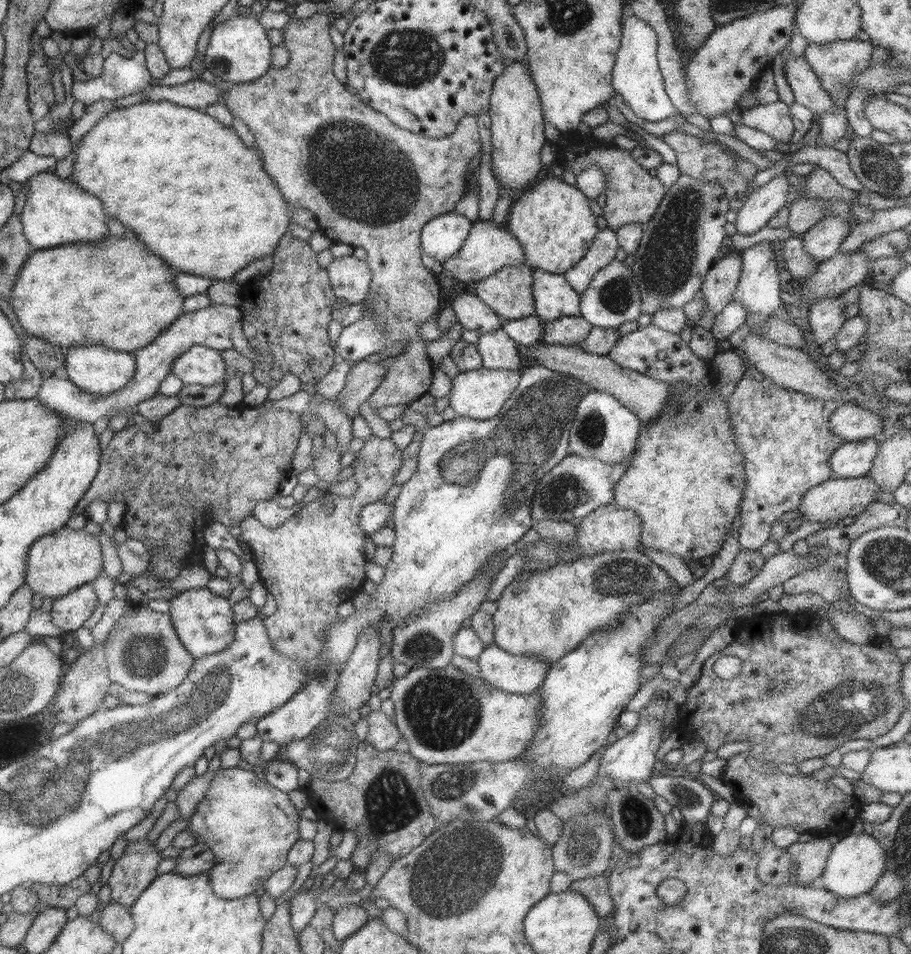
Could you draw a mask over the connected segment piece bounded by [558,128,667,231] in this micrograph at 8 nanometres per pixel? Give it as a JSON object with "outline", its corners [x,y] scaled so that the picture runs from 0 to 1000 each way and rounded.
{"outline":[[[634,134],[617,140],[626,146],[620,154],[614,152],[613,167],[620,178],[627,178],[633,184],[644,176],[655,174],[664,182],[666,194],[663,200],[665,216],[662,218],[662,227],[666,231],[666,237],[670,240],[675,242],[692,234],[707,235],[718,226],[732,200],[726,183],[716,184],[711,177],[706,176],[696,168],[692,162],[692,157],[682,156],[675,152],[667,153],[652,143],[641,145],[636,142]]]}

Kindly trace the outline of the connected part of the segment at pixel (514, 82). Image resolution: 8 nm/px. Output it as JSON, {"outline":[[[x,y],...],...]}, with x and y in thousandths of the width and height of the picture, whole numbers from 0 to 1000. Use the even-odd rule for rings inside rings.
{"outline":[[[562,63],[554,66],[554,74],[543,84],[539,99],[540,153],[539,179],[542,187],[560,197],[561,201],[571,201],[584,193],[595,178],[596,159],[600,151],[597,138],[596,109],[578,64]]]}

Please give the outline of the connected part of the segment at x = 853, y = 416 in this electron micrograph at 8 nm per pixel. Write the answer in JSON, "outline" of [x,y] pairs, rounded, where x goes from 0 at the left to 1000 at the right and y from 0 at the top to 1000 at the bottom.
{"outline":[[[936,421],[925,422],[912,434],[910,448],[930,462],[963,459],[971,448],[971,438]]]}

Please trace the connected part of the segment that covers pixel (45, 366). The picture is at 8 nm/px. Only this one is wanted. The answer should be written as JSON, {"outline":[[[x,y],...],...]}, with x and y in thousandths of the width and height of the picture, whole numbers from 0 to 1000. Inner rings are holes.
{"outline":[[[27,353],[29,371],[47,393],[59,393],[64,386],[71,385],[71,369],[65,363],[53,361],[48,354]]]}

